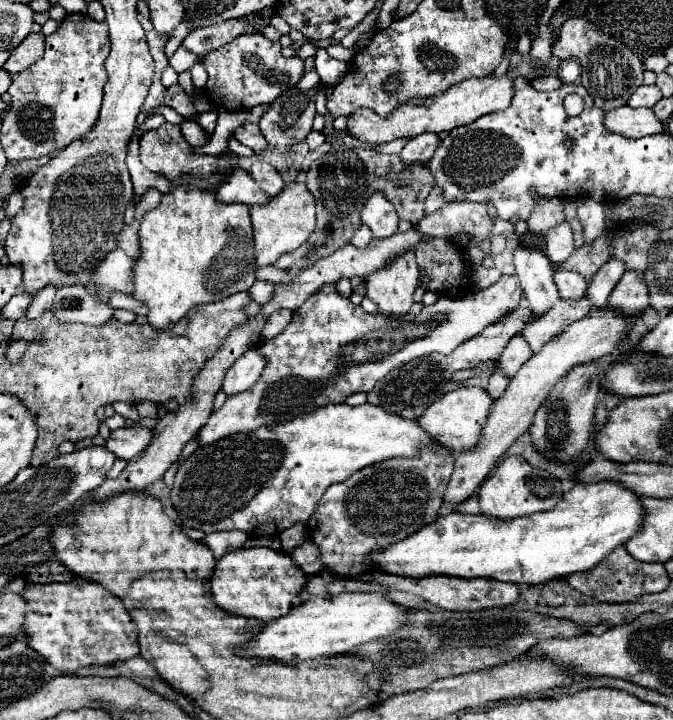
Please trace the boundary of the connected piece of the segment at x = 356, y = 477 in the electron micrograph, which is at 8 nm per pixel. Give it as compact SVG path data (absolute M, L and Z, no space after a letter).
M447 448L423 450L421 458L393 458L373 466L367 466L355 472L341 484L331 484L317 504L315 514L307 522L307 534L319 548L319 558L327 570L333 570L337 576L357 576L369 568L369 554L381 552L383 548L409 538L423 526L437 520L439 508L443 504L443 494L447 482L453 474L453 456Z

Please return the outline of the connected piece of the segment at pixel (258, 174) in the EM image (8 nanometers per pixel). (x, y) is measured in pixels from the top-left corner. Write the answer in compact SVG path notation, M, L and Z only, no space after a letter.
M255 160L255 162L253 162L251 176L253 176L253 180L259 184L259 188L261 188L265 194L269 194L269 196L277 196L277 194L283 190L283 186L285 186L285 182L283 182L283 178L279 176L279 172L277 172L271 164L265 164L265 162L261 162L261 160Z

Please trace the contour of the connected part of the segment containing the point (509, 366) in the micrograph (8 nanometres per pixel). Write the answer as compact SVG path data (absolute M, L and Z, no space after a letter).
M517 334L515 338L511 338L511 342L507 344L507 348L503 350L501 358L497 360L497 368L507 376L513 378L517 374L517 370L533 356L533 352L529 350L525 338L521 334Z

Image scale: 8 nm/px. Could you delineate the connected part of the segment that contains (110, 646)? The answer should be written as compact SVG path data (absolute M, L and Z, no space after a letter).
M76 577L73 582L65 584L31 584L21 596L29 602L25 624L27 642L55 668L75 672L83 666L109 664L139 656L137 630L125 606L97 582Z

